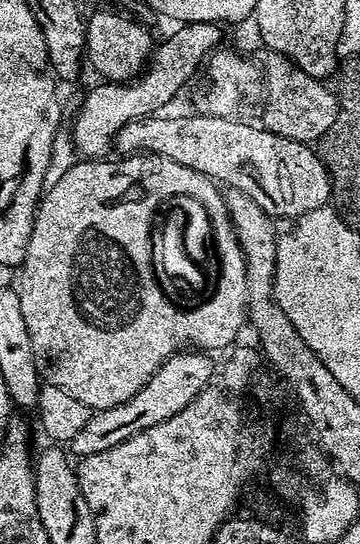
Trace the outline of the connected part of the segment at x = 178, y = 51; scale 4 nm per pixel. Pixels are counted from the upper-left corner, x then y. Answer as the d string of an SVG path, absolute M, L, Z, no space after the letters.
M187 22L176 27L177 30L166 42L158 41L149 56L144 70L131 82L102 81L81 102L81 111L73 122L72 142L78 155L89 160L101 160L108 150L115 146L117 133L127 124L140 118L156 115L189 81L193 73L206 65L207 59L222 45L222 27L215 22Z

